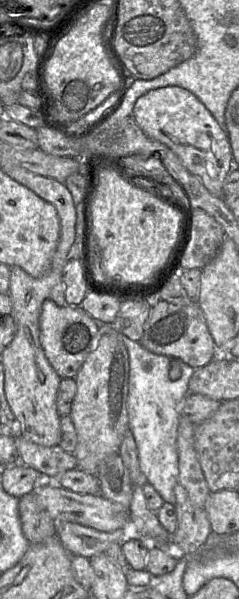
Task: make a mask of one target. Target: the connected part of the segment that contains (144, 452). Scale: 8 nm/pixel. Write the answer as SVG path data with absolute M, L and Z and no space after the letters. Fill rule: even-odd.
M119 333L119 338L123 340L129 355L129 430L137 445L140 469L146 482L156 489L165 502L174 505L174 487L179 473L176 440L180 405L189 394L189 381L195 369L180 359L150 352L139 341L133 341L122 333ZM171 359L177 361L182 372L181 377L175 381L169 378Z

